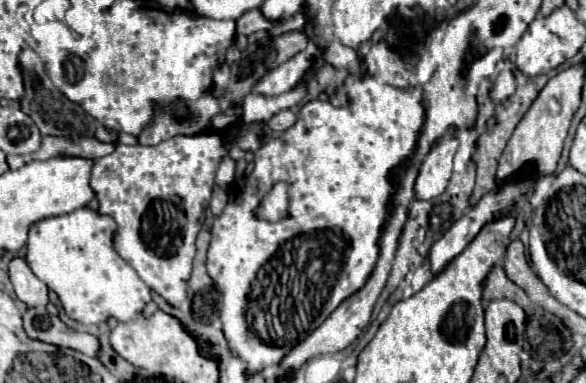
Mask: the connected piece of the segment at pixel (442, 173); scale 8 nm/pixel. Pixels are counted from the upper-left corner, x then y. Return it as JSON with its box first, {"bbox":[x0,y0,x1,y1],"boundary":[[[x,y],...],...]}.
{"bbox":[415,136,457,200],"boundary":[[[455,136],[439,138],[425,158],[417,166],[415,178],[415,196],[421,200],[431,200],[445,192],[449,178],[453,174],[453,154],[457,148]]]}

